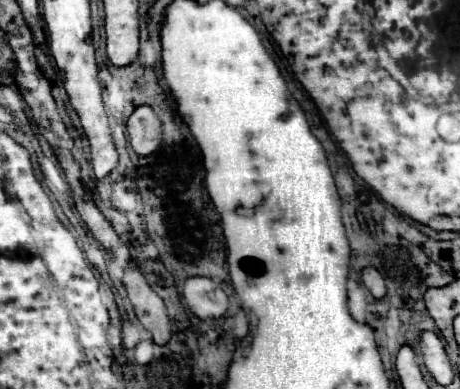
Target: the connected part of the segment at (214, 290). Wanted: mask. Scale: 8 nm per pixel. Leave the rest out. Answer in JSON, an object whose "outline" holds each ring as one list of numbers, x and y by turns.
{"outline":[[195,276,185,282,183,296,189,304,189,308,199,316,201,320,205,318,221,318,225,310,229,308,229,300,225,292,205,276]]}

